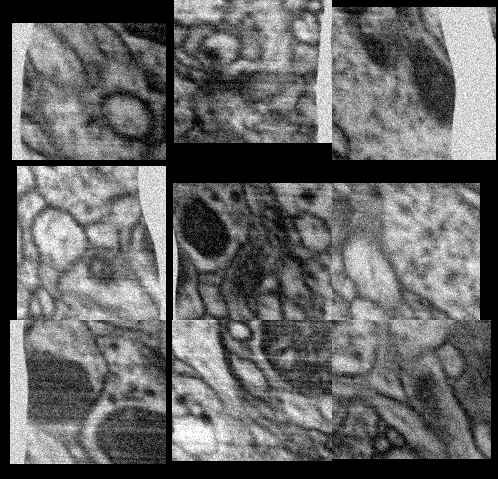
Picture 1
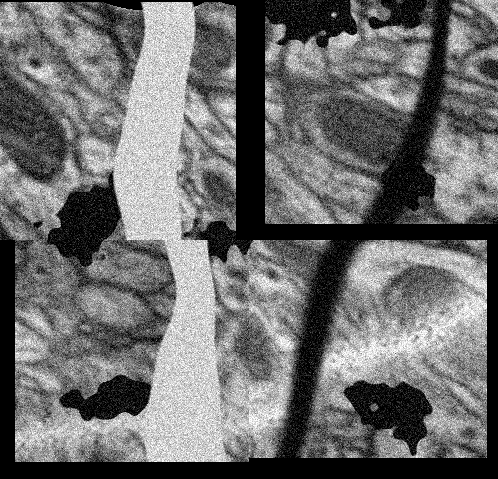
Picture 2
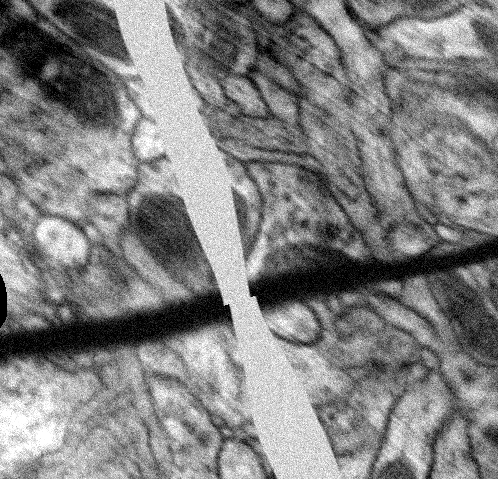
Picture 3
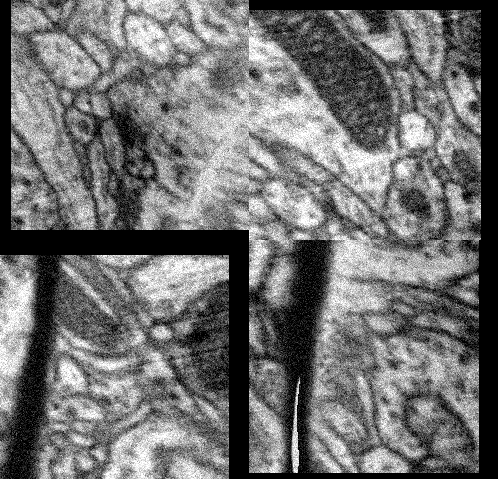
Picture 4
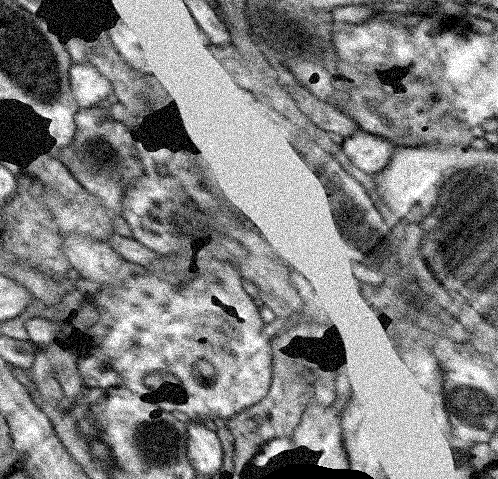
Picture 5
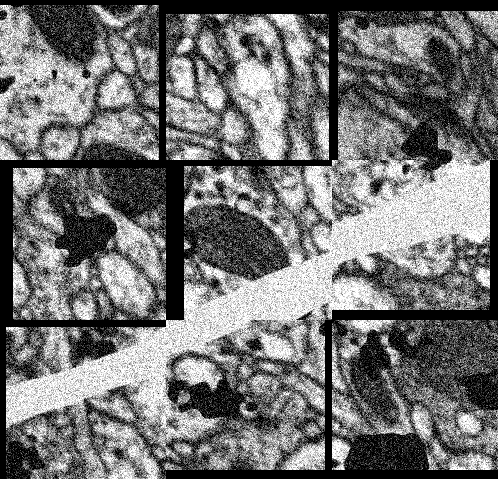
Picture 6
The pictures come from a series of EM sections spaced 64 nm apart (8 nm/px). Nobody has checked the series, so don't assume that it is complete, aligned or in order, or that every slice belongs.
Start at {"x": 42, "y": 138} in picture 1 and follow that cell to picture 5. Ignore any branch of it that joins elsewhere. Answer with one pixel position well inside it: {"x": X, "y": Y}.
{"x": 97, "y": 375}

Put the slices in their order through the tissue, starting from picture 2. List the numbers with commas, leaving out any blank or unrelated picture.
2, 4, 5, 3, 6, 1

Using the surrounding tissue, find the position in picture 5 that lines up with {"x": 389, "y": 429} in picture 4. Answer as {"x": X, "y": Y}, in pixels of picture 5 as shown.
{"x": 364, "y": 114}

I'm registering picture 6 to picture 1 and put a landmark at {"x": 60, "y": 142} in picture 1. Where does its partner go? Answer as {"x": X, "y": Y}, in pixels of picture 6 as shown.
{"x": 145, "y": 411}

